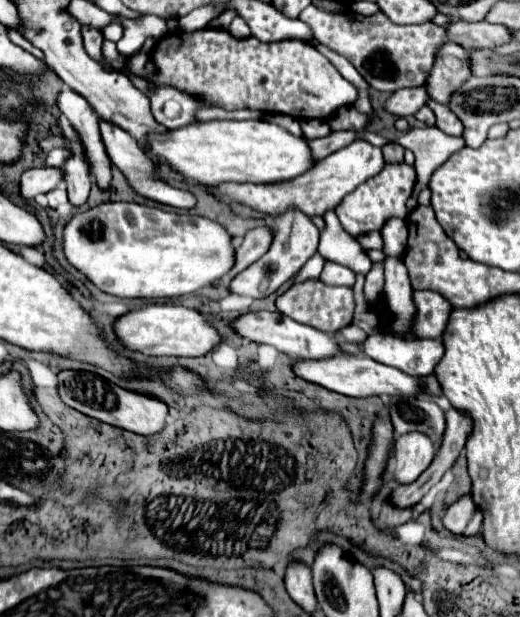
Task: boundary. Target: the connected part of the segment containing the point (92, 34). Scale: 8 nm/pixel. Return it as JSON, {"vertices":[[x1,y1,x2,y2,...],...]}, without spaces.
{"vertices":[[83,26,81,28,81,34,83,34,83,44,85,44,85,50,87,54,93,58,93,60,99,60,101,62,101,32,91,28,91,26]]}

